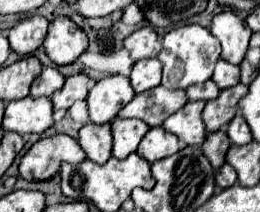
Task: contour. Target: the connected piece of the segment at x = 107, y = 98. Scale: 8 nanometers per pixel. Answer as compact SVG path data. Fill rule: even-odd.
M109 75L95 83L89 91L87 107L89 107L89 121L95 125L111 123L117 113L135 97L135 91L127 77L123 75Z

